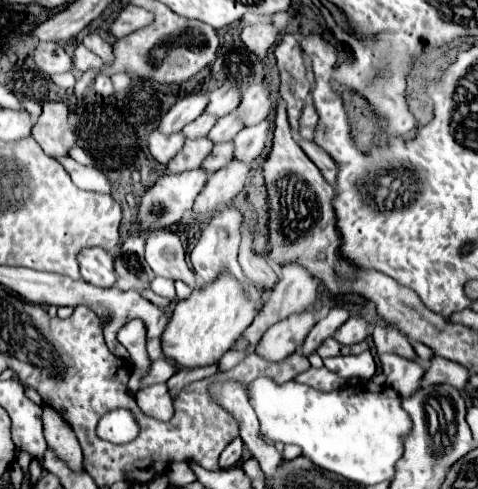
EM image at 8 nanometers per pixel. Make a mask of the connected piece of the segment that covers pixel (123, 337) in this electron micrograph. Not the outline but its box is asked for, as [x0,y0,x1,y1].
[118,320,150,372]

